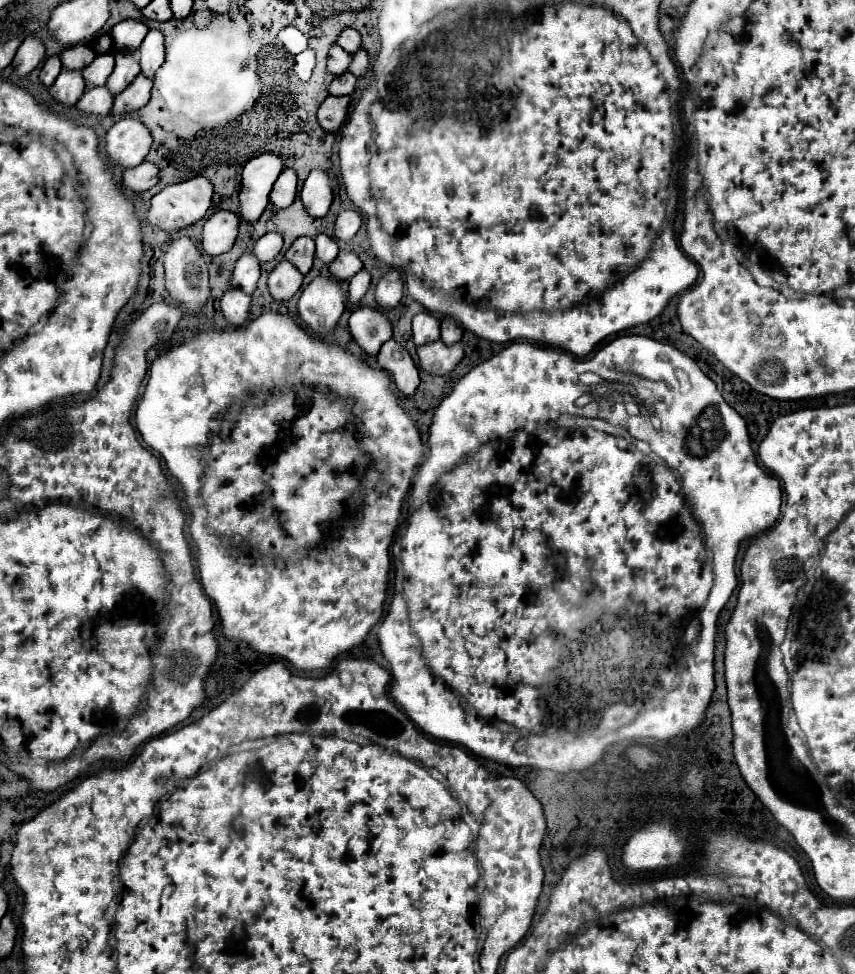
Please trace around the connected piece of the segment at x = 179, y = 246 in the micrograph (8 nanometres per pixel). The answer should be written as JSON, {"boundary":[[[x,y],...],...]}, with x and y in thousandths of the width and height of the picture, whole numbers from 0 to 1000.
{"boundary":[[[211,239],[211,243],[199,247],[192,262],[192,276],[199,305],[225,319],[234,317],[246,301],[243,274],[236,260],[218,239]]]}

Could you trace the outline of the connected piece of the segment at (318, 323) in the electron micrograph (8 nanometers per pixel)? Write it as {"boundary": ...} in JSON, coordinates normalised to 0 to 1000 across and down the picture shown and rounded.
{"boundary":[[[370,284],[356,295],[349,309],[349,321],[365,340],[381,342],[395,332],[402,321],[402,311],[405,303],[393,286]]]}

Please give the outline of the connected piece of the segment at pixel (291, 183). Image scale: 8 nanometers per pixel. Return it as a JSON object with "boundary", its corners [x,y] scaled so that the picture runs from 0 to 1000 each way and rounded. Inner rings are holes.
{"boundary":[[[335,171],[327,182],[323,184],[320,188],[320,194],[316,198],[316,206],[325,213],[325,215],[332,215],[337,210],[344,208],[344,202],[346,202],[346,176],[342,171]]]}

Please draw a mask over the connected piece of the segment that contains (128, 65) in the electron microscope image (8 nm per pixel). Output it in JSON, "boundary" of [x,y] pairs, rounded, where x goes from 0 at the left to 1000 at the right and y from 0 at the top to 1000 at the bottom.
{"boundary":[[[136,52],[133,59],[136,59],[136,69],[133,69],[133,73],[131,73],[131,77],[129,77],[124,87],[126,87],[126,91],[133,98],[138,98],[164,75],[164,67],[161,67],[161,59],[159,56],[150,56],[147,52]]]}

